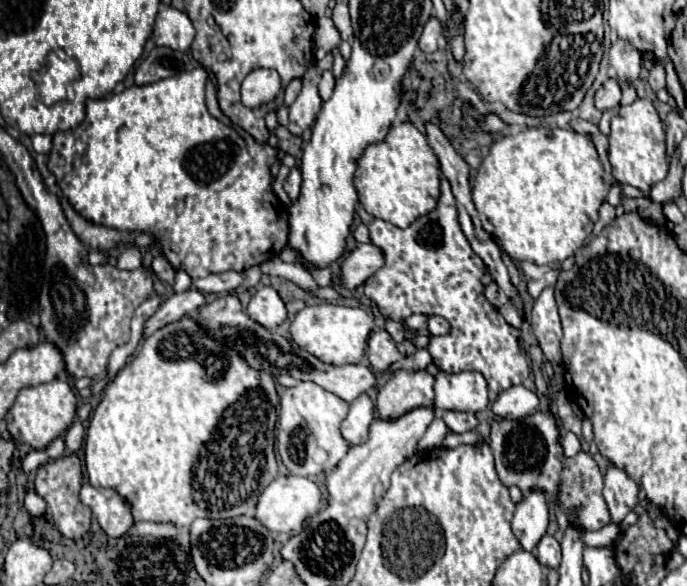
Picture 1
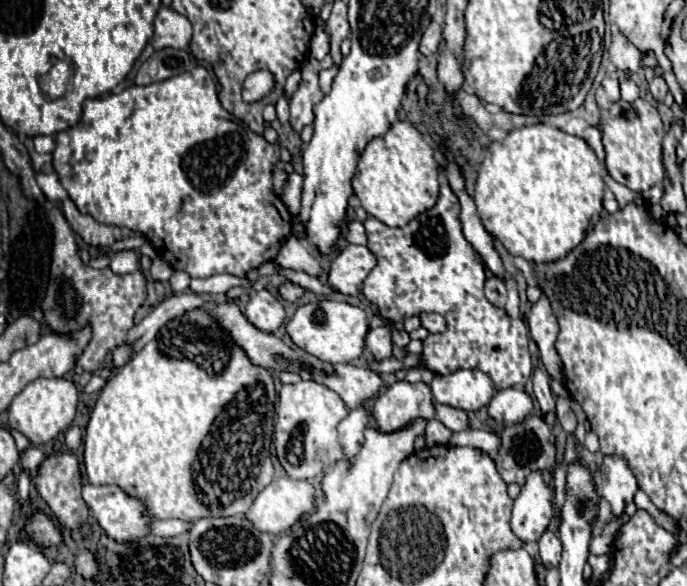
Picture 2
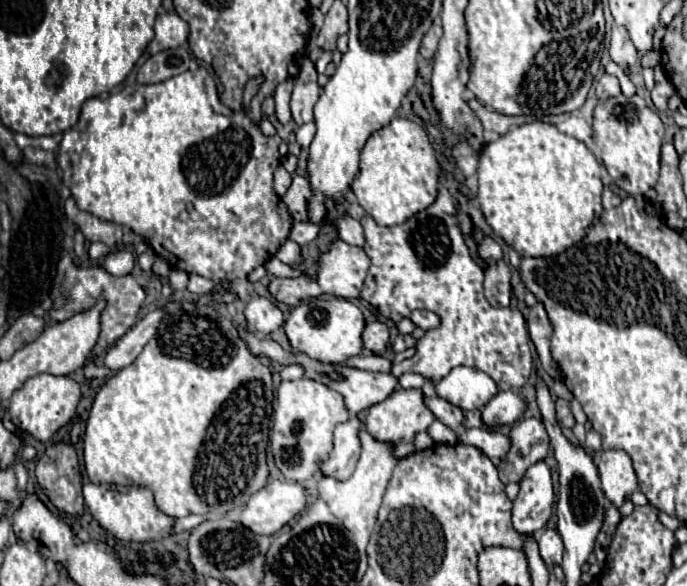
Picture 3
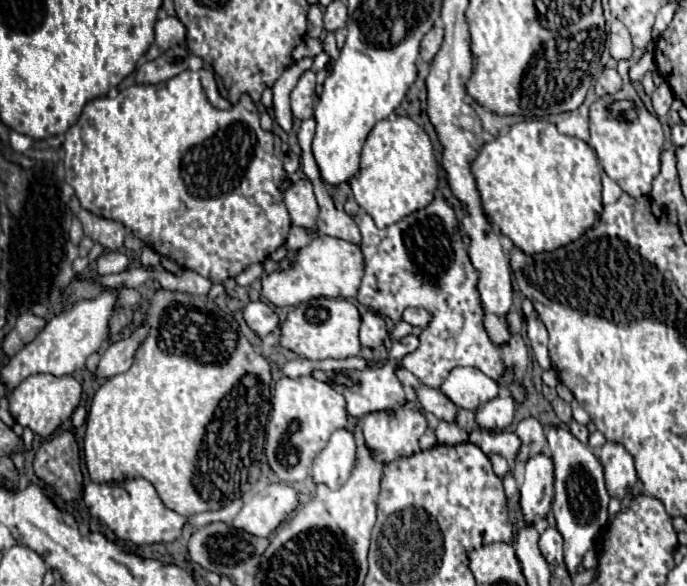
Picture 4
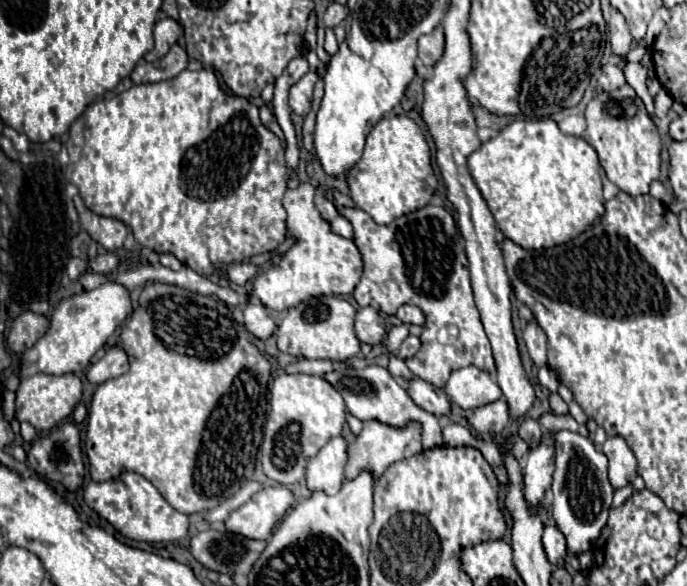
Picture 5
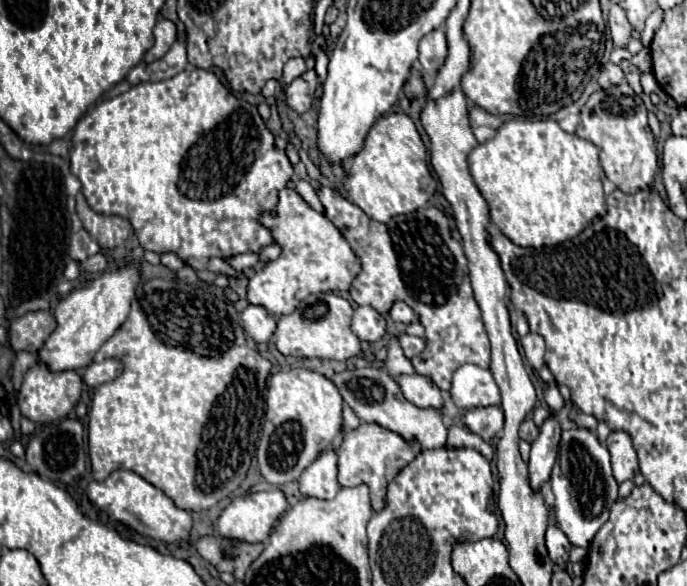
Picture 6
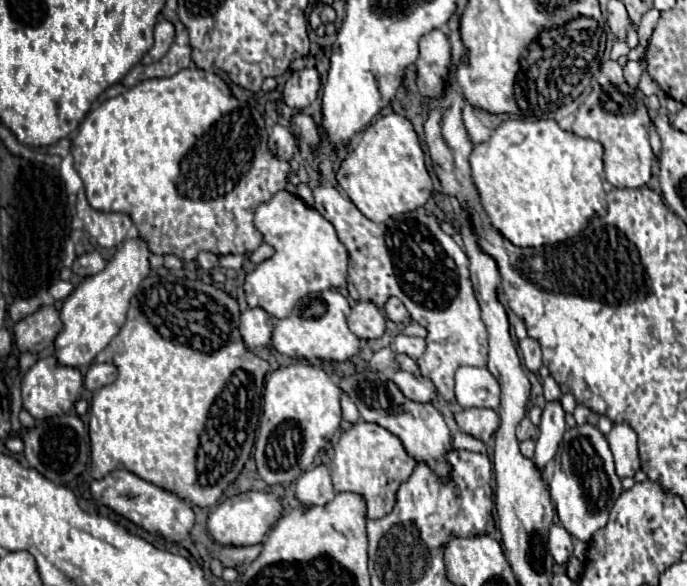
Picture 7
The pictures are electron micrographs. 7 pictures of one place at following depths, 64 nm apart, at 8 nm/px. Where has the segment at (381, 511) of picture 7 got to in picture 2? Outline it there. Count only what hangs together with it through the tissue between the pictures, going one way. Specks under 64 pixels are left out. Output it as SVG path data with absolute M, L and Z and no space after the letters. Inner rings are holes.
M394 382L390 384L372 406L372 426L384 434L392 434L392 430L402 430L416 422L416 418L432 420L434 400L428 384L408 384Z

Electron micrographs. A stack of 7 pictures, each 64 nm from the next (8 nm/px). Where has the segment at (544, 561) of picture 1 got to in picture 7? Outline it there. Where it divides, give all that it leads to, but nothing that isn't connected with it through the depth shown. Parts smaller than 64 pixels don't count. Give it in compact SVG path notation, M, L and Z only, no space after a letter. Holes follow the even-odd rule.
M556 524L550 530L550 538L548 538L548 548L550 554L554 556L554 560L558 564L566 564L568 558L572 556L572 536L568 534L568 530L564 530L564 526Z

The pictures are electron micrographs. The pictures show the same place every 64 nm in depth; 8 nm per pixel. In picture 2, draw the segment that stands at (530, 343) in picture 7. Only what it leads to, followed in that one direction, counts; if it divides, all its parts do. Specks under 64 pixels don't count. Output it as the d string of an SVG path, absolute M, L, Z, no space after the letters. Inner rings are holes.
M542 296L532 306L530 316L528 316L528 326L530 326L532 340L538 344L540 360L544 362L544 368L554 380L562 380L562 364L554 348L554 340L558 336L558 324L546 296Z

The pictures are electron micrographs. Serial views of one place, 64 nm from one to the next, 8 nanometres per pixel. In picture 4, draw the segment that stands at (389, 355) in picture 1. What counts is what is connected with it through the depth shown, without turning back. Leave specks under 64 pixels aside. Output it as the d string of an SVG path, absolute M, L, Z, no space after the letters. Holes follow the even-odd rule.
M366 310L360 316L360 342L362 342L362 346L378 348L380 344L384 344L386 338L388 338L386 322L374 310Z

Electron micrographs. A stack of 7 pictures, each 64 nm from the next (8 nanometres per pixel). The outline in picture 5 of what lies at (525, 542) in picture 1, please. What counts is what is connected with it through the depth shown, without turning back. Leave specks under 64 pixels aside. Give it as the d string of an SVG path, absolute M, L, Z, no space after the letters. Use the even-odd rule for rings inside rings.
M554 432L542 436L542 440L528 452L528 462L524 468L524 494L526 502L532 508L542 506L544 492L552 484L552 472L554 472L552 434Z

